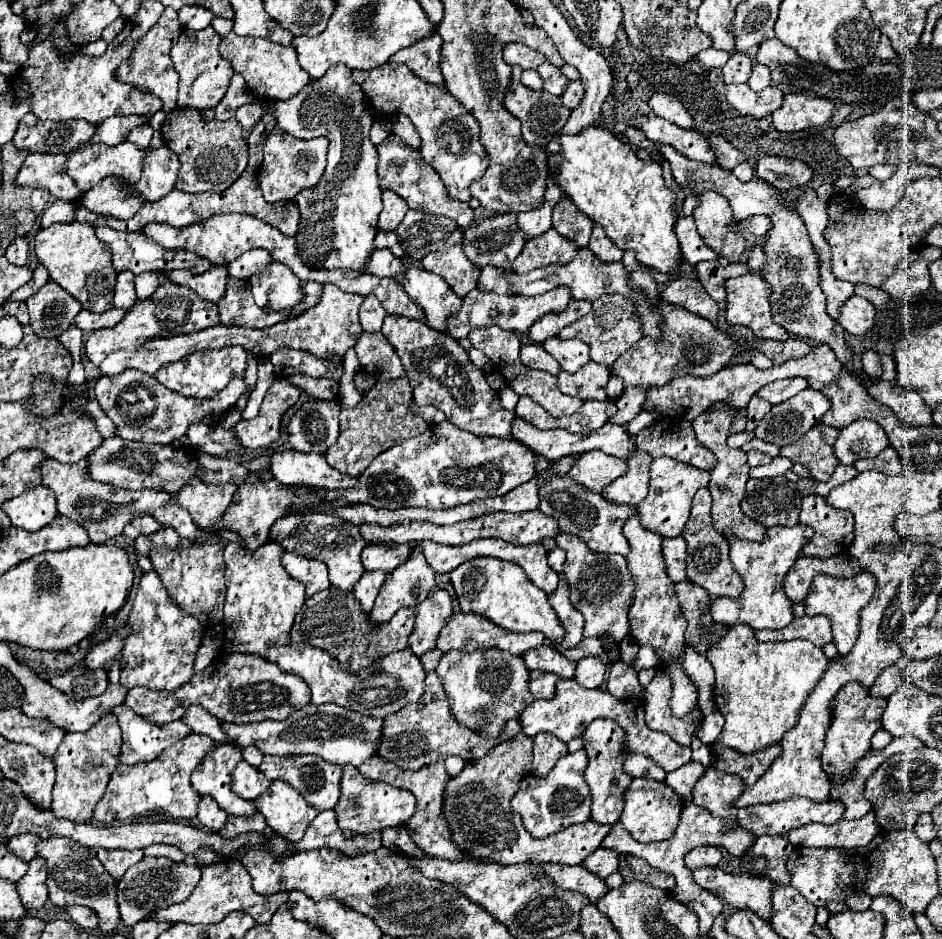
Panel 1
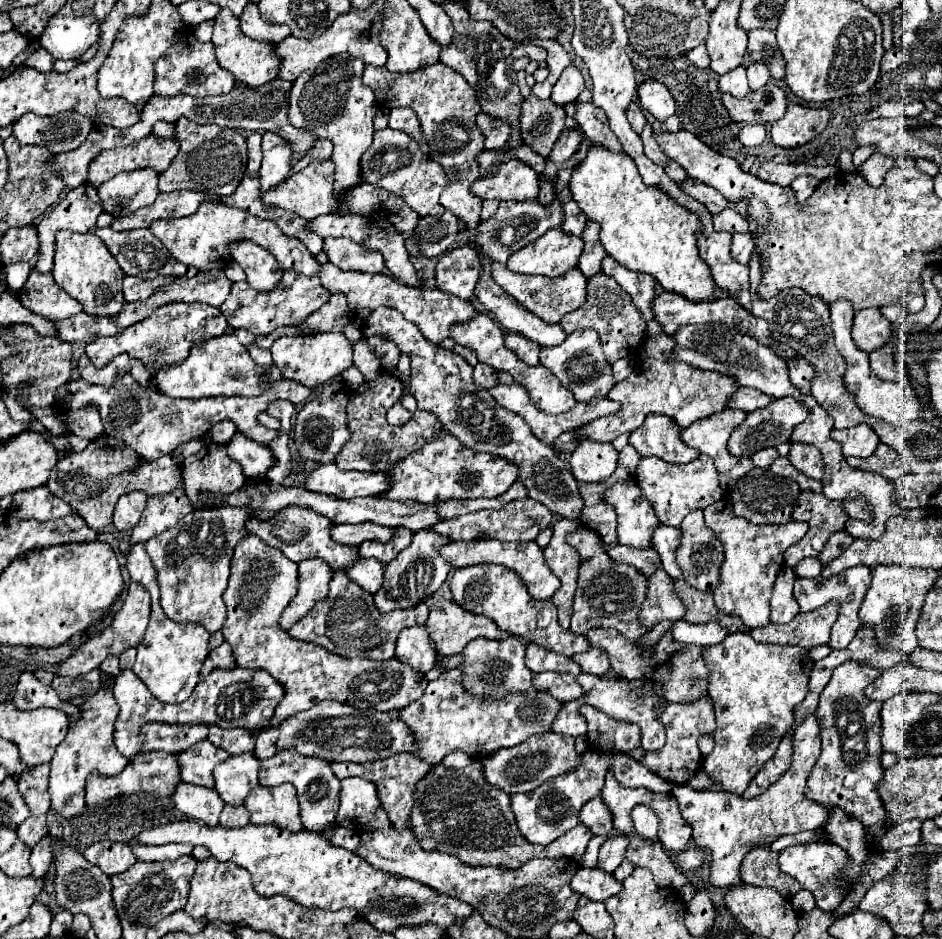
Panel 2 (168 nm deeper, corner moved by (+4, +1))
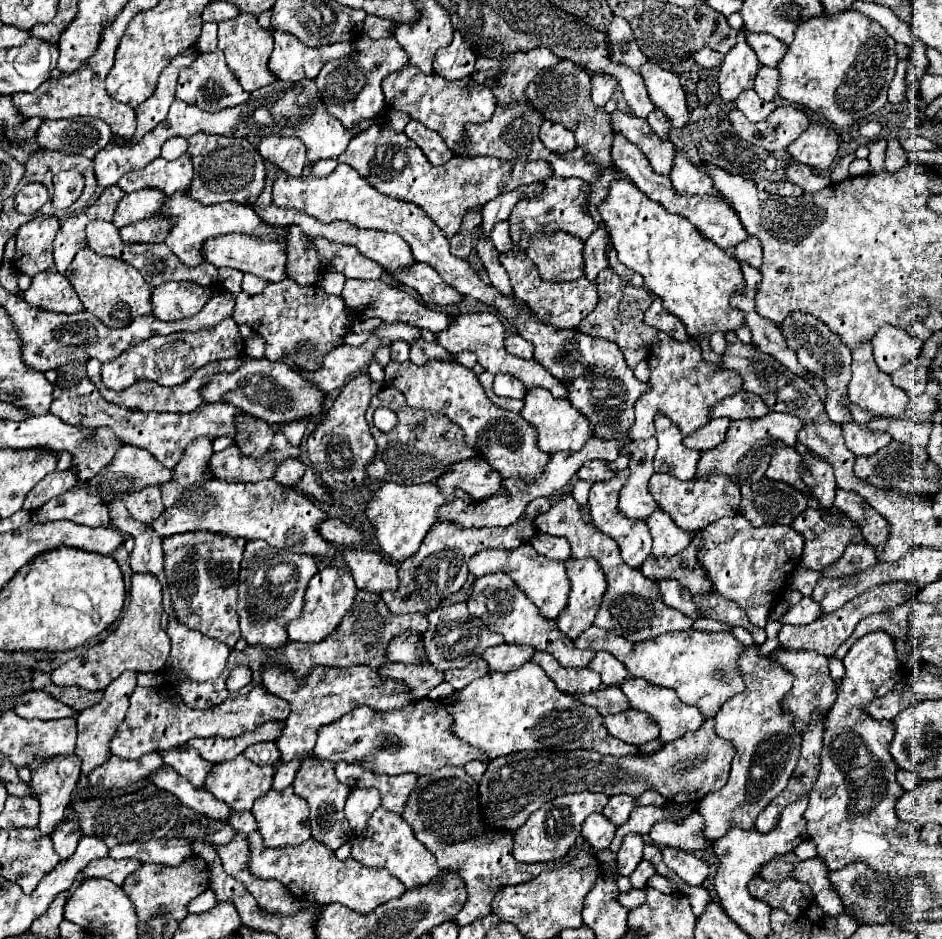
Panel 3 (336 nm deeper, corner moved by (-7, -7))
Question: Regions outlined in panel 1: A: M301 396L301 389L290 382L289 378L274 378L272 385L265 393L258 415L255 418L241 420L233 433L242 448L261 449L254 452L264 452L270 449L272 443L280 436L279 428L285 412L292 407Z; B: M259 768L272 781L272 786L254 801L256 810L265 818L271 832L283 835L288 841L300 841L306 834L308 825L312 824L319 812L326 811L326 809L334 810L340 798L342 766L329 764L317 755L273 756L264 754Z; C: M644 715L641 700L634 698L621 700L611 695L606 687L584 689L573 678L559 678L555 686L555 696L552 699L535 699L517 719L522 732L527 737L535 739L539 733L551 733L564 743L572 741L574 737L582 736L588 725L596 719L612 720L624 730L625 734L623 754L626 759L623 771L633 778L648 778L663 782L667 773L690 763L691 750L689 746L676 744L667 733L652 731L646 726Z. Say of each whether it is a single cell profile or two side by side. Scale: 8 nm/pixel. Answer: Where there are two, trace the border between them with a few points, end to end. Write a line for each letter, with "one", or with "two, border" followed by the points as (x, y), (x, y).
A: one
B: two, border (272, 782), (275, 779), (287, 782), (319, 811)
C: two, border (626, 756), (636, 753), (645, 754), (666, 773)

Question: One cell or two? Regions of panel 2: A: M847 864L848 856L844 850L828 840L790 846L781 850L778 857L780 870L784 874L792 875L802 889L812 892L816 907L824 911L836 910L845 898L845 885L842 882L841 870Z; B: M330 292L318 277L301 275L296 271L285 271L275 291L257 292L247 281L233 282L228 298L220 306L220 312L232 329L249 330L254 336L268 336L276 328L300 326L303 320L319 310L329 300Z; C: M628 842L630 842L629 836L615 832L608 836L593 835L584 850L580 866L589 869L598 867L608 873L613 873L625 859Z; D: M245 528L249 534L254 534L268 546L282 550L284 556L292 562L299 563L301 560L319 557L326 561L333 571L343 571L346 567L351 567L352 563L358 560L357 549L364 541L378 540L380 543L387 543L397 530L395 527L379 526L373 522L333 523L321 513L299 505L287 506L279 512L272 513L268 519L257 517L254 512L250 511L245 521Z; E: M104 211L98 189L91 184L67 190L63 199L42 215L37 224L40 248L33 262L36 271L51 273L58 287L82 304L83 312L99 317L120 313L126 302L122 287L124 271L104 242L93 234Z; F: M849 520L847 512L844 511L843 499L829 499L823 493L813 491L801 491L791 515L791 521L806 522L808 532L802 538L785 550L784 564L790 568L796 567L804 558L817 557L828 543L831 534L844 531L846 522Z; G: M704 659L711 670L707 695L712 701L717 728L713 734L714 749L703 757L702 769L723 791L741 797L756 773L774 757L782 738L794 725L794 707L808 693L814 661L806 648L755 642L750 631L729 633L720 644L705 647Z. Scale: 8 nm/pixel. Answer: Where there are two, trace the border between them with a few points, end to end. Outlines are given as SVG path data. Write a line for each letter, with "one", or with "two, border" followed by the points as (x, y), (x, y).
A: one
B: one
C: two, border (608, 836), (599, 847), (597, 866)
D: two, border (333, 523), (330, 528), (331, 537), (338, 543), (348, 544), (357, 548)
E: two, border (92, 231), (79, 233), (68, 229), (61, 229), (55, 235), (55, 250), (51, 272)
F: one
G: one

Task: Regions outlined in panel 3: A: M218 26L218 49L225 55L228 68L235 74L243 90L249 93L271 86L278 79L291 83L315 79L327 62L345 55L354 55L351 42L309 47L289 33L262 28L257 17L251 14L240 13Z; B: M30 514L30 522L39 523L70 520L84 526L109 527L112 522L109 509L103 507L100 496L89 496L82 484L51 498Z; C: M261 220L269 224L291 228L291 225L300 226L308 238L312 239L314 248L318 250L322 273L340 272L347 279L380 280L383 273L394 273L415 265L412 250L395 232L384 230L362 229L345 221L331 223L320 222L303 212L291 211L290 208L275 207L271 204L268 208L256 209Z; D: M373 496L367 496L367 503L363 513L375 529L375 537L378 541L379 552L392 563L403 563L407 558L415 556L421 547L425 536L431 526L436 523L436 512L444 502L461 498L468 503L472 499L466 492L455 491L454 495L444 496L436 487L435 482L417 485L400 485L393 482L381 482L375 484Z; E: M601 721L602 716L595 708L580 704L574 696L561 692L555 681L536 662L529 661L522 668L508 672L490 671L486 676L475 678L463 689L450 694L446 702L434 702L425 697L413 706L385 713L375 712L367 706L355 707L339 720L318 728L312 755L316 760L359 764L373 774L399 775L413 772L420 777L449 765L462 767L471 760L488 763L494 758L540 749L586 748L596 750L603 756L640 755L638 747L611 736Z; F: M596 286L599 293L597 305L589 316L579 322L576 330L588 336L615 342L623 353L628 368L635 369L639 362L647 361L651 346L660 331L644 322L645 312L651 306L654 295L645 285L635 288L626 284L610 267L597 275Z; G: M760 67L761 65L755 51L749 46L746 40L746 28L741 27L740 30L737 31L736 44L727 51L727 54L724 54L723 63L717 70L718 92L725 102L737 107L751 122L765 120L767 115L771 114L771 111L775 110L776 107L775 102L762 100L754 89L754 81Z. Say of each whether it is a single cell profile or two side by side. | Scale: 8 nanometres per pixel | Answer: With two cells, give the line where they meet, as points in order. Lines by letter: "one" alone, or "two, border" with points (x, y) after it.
A: two, border (272, 30), (273, 46), (268, 57), (268, 67), (278, 78)
B: one
C: two, border (312, 239), (323, 237), (330, 241), (354, 245), (385, 270)
D: one
E: two, border (446, 701), (447, 711), (451, 716), (450, 730), (464, 742), (481, 751), (488, 760)
F: one
G: two, border (753, 88), (743, 89), (733, 100), (732, 104)

